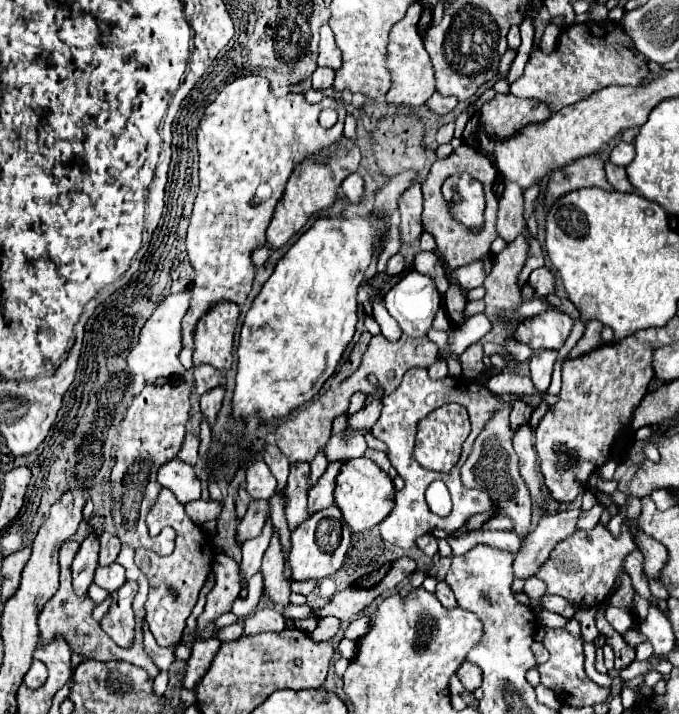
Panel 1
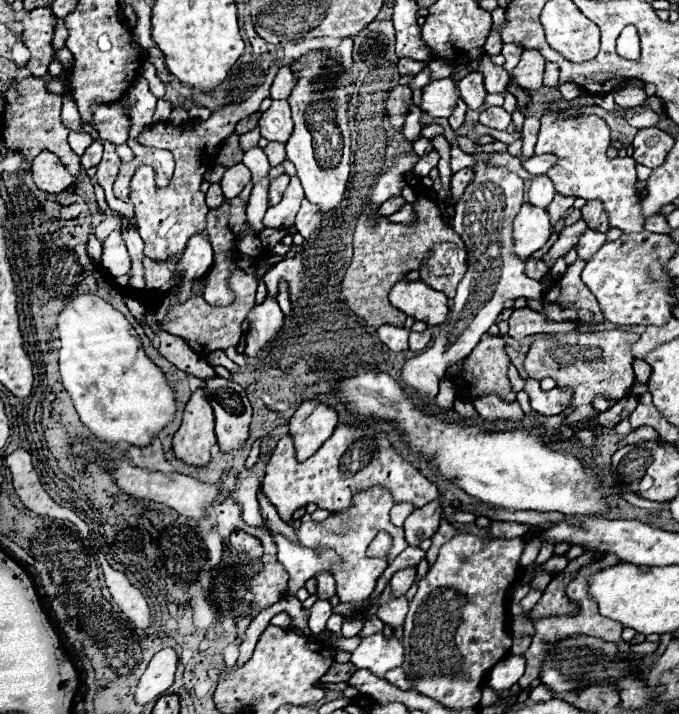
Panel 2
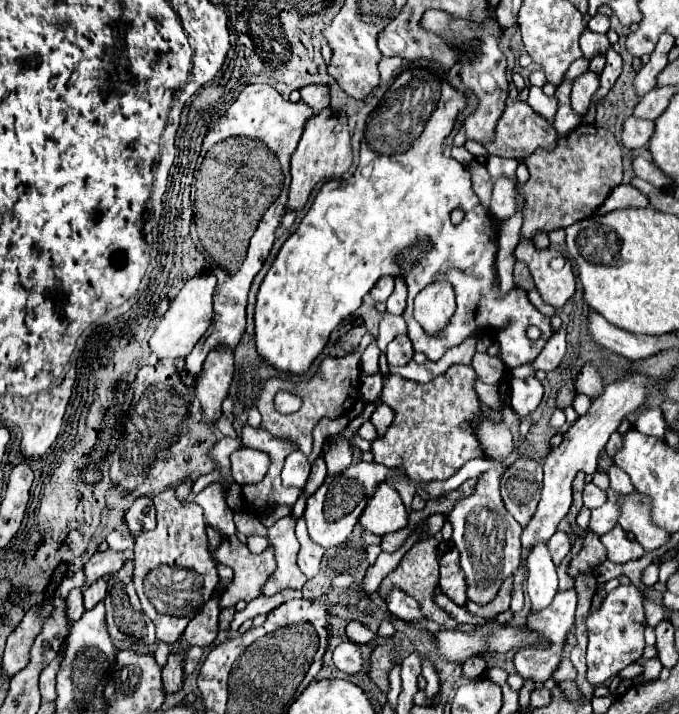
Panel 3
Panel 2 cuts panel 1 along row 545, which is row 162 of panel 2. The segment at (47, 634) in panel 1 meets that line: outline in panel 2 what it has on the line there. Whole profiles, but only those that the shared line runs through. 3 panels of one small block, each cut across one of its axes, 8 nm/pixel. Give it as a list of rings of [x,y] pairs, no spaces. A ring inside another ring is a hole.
[[[52,76],[44,78],[26,78],[6,92],[6,108],[4,108],[4,142],[8,148],[22,152],[30,160],[40,154],[40,150],[50,150],[60,156],[62,164],[70,170],[70,174],[76,174],[80,168],[80,156],[74,154],[68,146],[68,134],[70,130],[62,124],[60,110],[62,110],[62,94],[52,94],[46,90],[46,80],[52,80]]]

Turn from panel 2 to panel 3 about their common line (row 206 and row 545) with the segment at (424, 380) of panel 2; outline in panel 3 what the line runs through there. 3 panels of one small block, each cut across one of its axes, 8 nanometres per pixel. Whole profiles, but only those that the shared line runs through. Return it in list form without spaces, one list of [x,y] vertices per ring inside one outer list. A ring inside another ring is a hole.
[[[496,470],[482,474],[474,494],[458,500],[448,516],[448,520],[454,526],[452,540],[460,552],[460,566],[468,582],[468,600],[478,604],[486,604],[496,596],[500,584],[514,574],[514,568],[518,568],[522,552],[520,548],[522,528],[504,508],[504,502],[500,498],[500,478],[502,472]]]

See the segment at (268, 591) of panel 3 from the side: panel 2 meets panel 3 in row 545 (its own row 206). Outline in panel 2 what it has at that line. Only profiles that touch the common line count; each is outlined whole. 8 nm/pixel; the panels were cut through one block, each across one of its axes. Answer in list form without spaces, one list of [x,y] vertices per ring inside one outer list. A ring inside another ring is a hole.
[[[292,176],[282,200],[276,206],[268,208],[268,212],[266,212],[264,220],[262,220],[264,226],[266,228],[278,228],[278,230],[292,228],[302,198],[304,198],[304,190],[300,186],[300,180],[296,176]]]

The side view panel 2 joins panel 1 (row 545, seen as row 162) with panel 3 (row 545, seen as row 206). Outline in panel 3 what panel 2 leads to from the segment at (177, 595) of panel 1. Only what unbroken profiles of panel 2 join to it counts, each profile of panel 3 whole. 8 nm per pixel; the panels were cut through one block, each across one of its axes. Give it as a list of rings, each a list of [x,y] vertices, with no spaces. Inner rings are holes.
[[[168,488],[154,496],[156,528],[140,532],[134,542],[134,586],[144,614],[156,626],[156,638],[172,644],[180,638],[190,618],[206,604],[218,584],[218,570],[208,552],[206,522],[194,502],[182,504]]]

